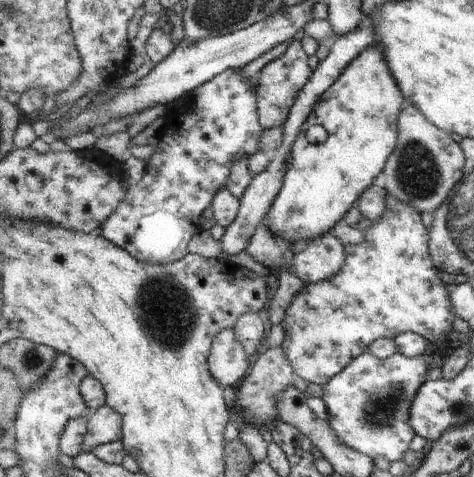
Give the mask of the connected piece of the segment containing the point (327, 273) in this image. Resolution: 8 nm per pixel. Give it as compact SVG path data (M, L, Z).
M329 232L321 238L307 240L305 250L295 252L290 268L282 264L282 270L297 276L305 284L315 284L339 275L347 258L346 245Z

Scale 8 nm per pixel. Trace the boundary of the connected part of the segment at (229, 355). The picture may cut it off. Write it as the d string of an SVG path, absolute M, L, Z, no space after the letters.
M233 328L223 330L214 340L209 365L211 374L222 388L237 386L237 382L247 374L250 366L247 357L247 350Z

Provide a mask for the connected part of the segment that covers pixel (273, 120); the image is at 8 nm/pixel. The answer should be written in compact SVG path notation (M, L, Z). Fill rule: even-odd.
M295 40L280 57L269 61L262 70L259 86L256 88L261 124L264 129L283 127L299 93L307 86L314 75L314 70L311 70L311 66L309 66L309 55L303 50L303 44L300 40Z

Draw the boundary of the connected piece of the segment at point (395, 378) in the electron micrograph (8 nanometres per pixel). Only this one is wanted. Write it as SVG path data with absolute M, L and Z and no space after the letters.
M371 352L359 356L349 368L323 385L325 394L321 398L331 430L345 446L373 460L403 460L416 435L410 423L411 408L419 389L427 382L428 372L423 357L408 357L399 352L385 360Z

